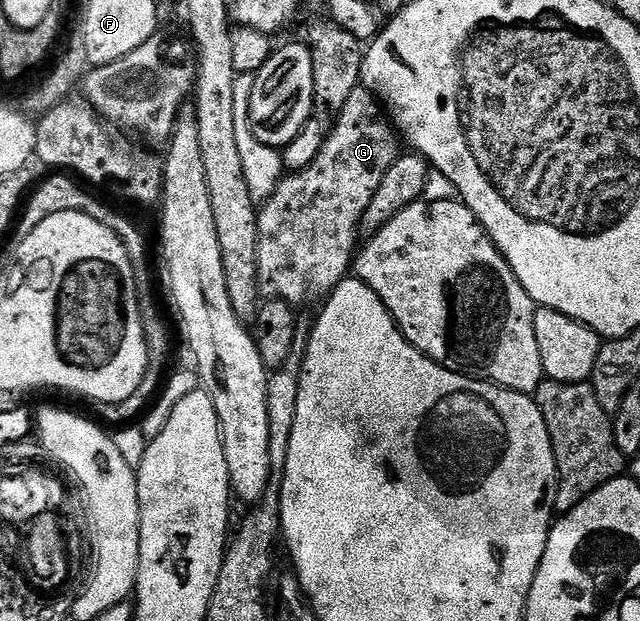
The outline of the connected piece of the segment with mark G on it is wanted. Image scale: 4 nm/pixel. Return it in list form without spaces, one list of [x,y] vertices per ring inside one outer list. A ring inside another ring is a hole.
[[[358,87],[350,91],[342,111],[335,114],[333,121],[336,122],[327,130],[324,145],[314,163],[299,172],[292,171],[281,177],[274,195],[262,202],[256,214],[256,267],[260,292],[265,298],[285,301],[293,307],[299,307],[303,301],[312,301],[315,297],[327,298],[336,284],[349,276],[358,253],[356,237],[361,234],[362,215],[366,207],[370,207],[370,199],[374,199],[374,191],[378,191],[382,175],[390,171],[402,153],[398,134],[384,106],[369,89]]]

